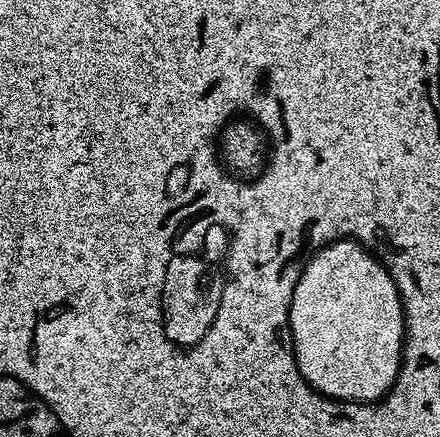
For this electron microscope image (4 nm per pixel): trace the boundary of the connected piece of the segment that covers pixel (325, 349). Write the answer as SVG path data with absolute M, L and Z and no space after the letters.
M349 239L333 241L332 244L317 250L311 257L314 258L307 265L305 262L301 266L298 282L292 291L292 303L290 304L290 338L294 341L294 358L298 364L302 380L307 381L318 393L322 393L334 401L343 403L348 401L363 403L380 401L389 393L394 385L394 380L398 377L398 372L402 366L402 344L406 341L406 312L402 309L402 297L398 293L396 283L386 266L366 246L358 244L357 241Z

